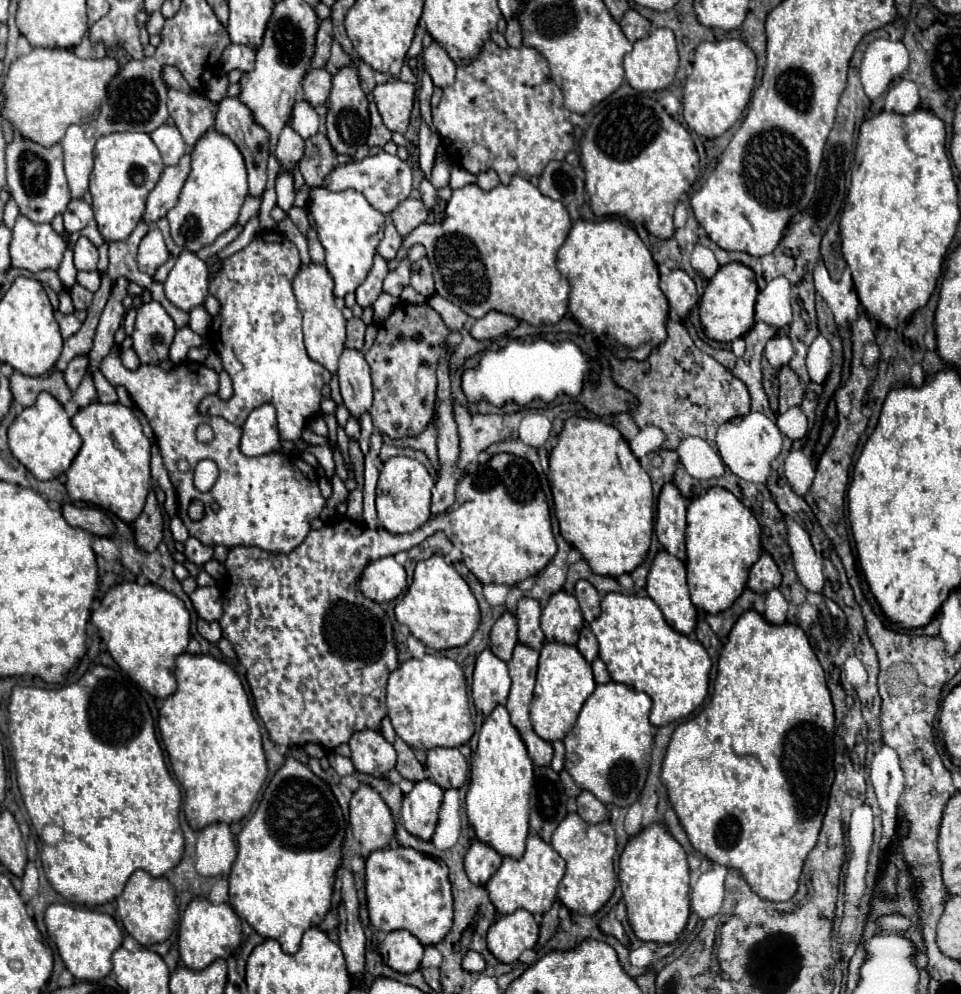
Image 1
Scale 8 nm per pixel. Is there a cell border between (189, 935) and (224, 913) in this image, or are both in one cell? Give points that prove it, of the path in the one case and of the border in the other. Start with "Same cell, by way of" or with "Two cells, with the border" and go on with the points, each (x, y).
Same cell, by way of (196, 937), (216, 910)

